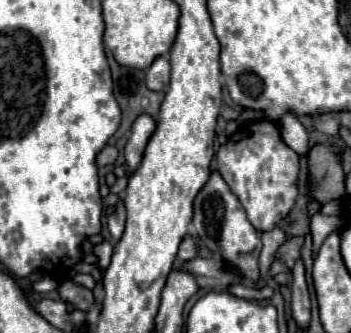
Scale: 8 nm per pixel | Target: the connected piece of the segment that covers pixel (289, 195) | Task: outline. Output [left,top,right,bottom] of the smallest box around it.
[216,120,300,230]

